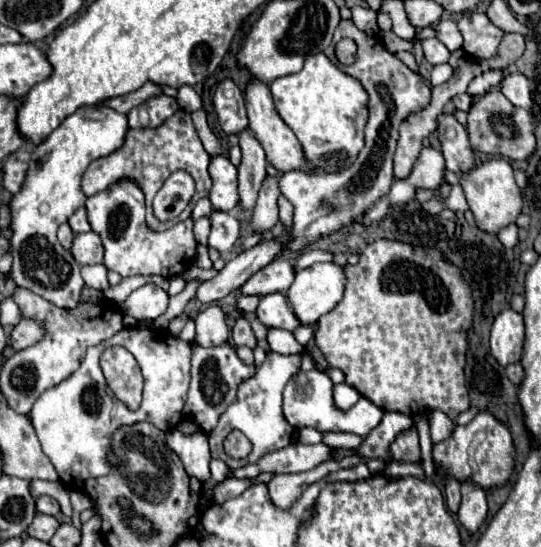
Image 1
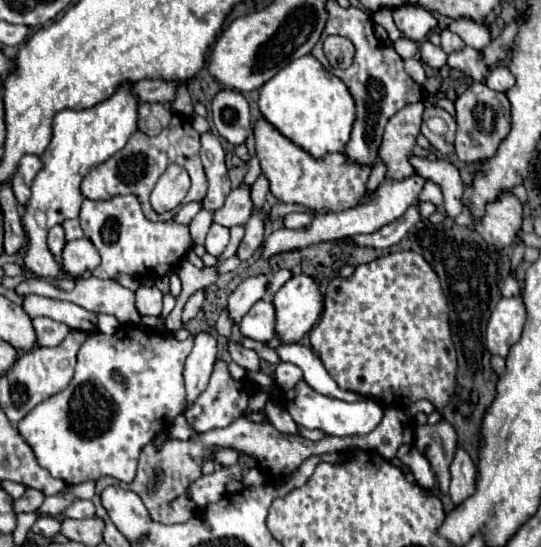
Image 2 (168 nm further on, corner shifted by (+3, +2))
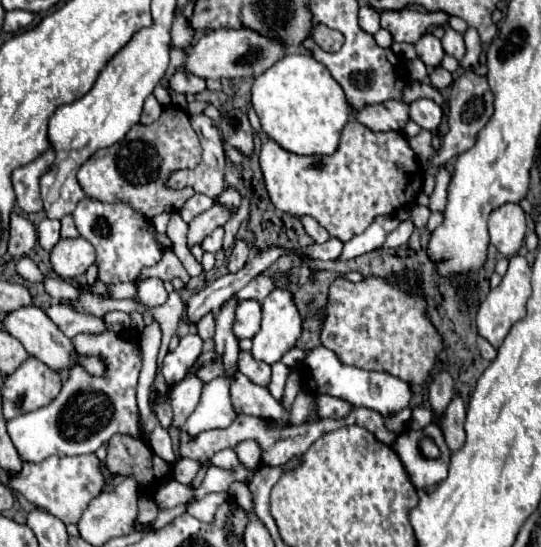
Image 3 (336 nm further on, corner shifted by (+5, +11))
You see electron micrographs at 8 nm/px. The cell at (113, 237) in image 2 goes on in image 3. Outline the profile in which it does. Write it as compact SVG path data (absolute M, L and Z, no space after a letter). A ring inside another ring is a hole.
M84 197L74 209L74 221L84 239L88 239L96 249L98 279L104 283L124 283L136 281L144 267L156 265L166 247L156 239L156 229L142 213L134 211L126 203L102 203L92 197Z

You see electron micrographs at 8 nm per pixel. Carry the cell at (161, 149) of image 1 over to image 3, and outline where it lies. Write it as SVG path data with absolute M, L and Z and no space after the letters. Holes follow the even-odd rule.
M164 107L158 121L152 125L136 123L128 135L112 147L100 149L78 171L78 183L84 193L104 203L128 203L134 211L152 219L164 211L178 211L196 191L186 187L172 191L164 187L166 177L174 169L194 169L200 163L202 147L190 125L188 113L180 107Z

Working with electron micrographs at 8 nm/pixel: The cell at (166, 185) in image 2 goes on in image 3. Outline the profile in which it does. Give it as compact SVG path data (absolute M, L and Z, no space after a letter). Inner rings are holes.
M192 115L190 117L192 127L196 129L196 135L202 143L202 161L196 169L184 171L178 169L170 173L166 187L170 189L184 189L186 185L194 187L196 193L204 193L212 199L218 199L220 193L224 191L224 148L223 141L218 129L214 127L212 119L202 115Z

